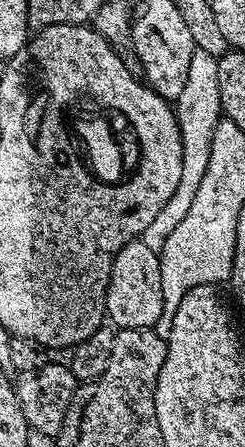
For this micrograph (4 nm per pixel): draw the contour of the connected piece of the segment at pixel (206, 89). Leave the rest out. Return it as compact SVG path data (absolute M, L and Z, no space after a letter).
M198 50L192 56L187 57L186 62L190 66L190 71L186 73L186 86L174 102L178 130L182 134L182 178L178 178L178 186L175 188L174 194L170 194L166 206L162 206L162 210L158 210L154 222L150 222L150 226L146 226L142 237L144 244L150 246L150 250L154 250L157 254L162 250L162 246L166 246L166 238L170 238L170 233L181 224L182 218L186 218L186 214L190 210L190 202L194 202L194 194L197 192L199 184L202 183L202 174L206 174L206 162L210 162L212 131L216 129L218 119L217 57Z

